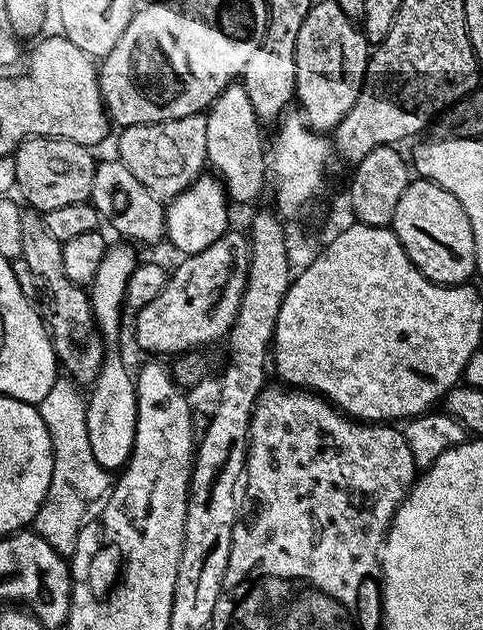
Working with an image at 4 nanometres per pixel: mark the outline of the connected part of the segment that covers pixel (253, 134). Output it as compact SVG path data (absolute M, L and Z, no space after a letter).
M229 85L210 104L205 119L208 127L206 159L209 168L214 168L213 172L224 179L229 200L234 203L256 200L266 185L266 141L262 138L263 126L252 111L252 103L243 85Z

